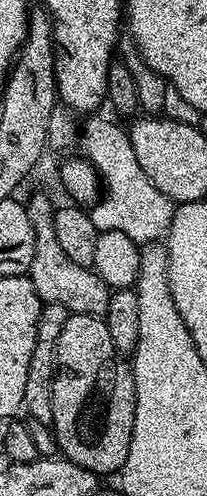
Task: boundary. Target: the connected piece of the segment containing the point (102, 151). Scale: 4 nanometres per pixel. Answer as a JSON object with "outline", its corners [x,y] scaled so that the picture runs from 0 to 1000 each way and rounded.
{"outline":[[[271,214],[237,230],[227,288],[261,298],[343,298],[382,282],[396,321],[425,323],[478,347],[488,399],[435,413],[430,425],[449,456],[478,468],[565,464],[633,480],[652,492],[739,492],[783,486],[826,460],[826,442],[850,413],[700,353],[700,343],[662,327],[643,302],[628,264],[483,230],[440,230],[386,254],[367,228],[319,214]]]}

